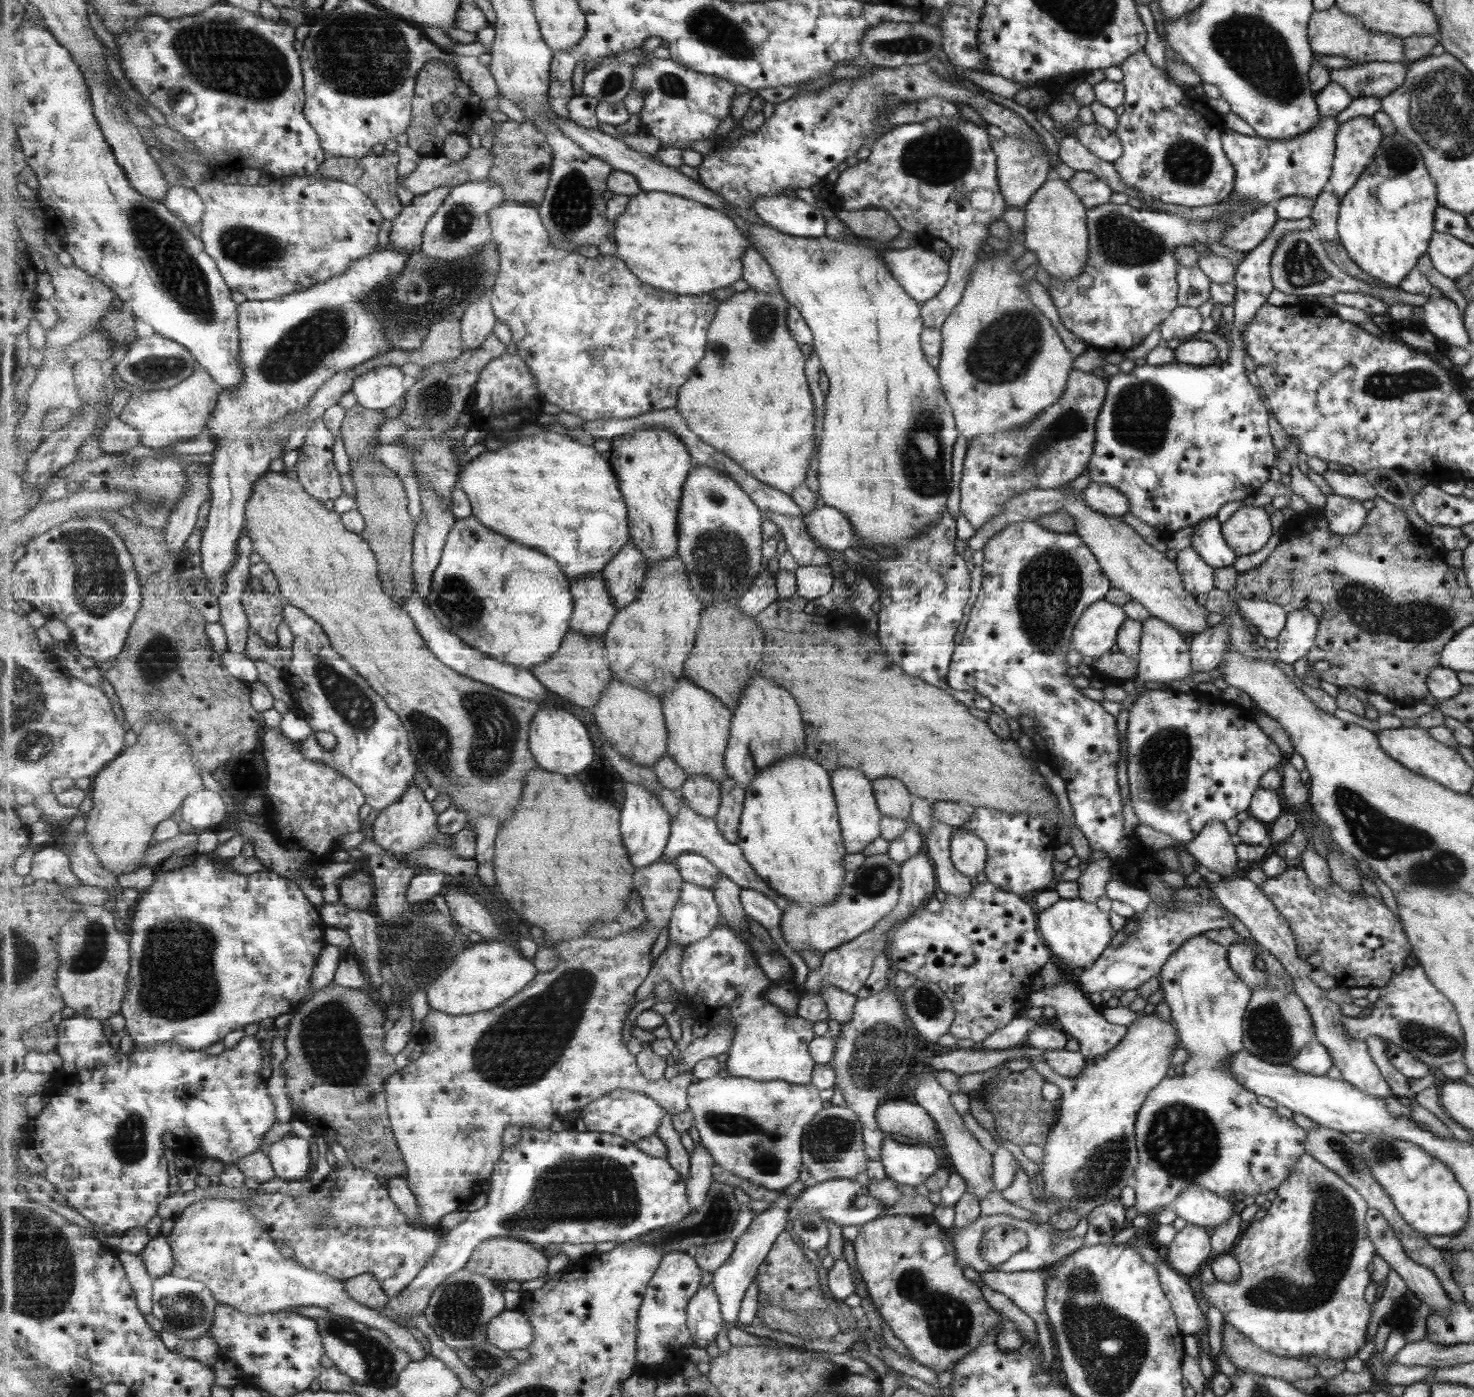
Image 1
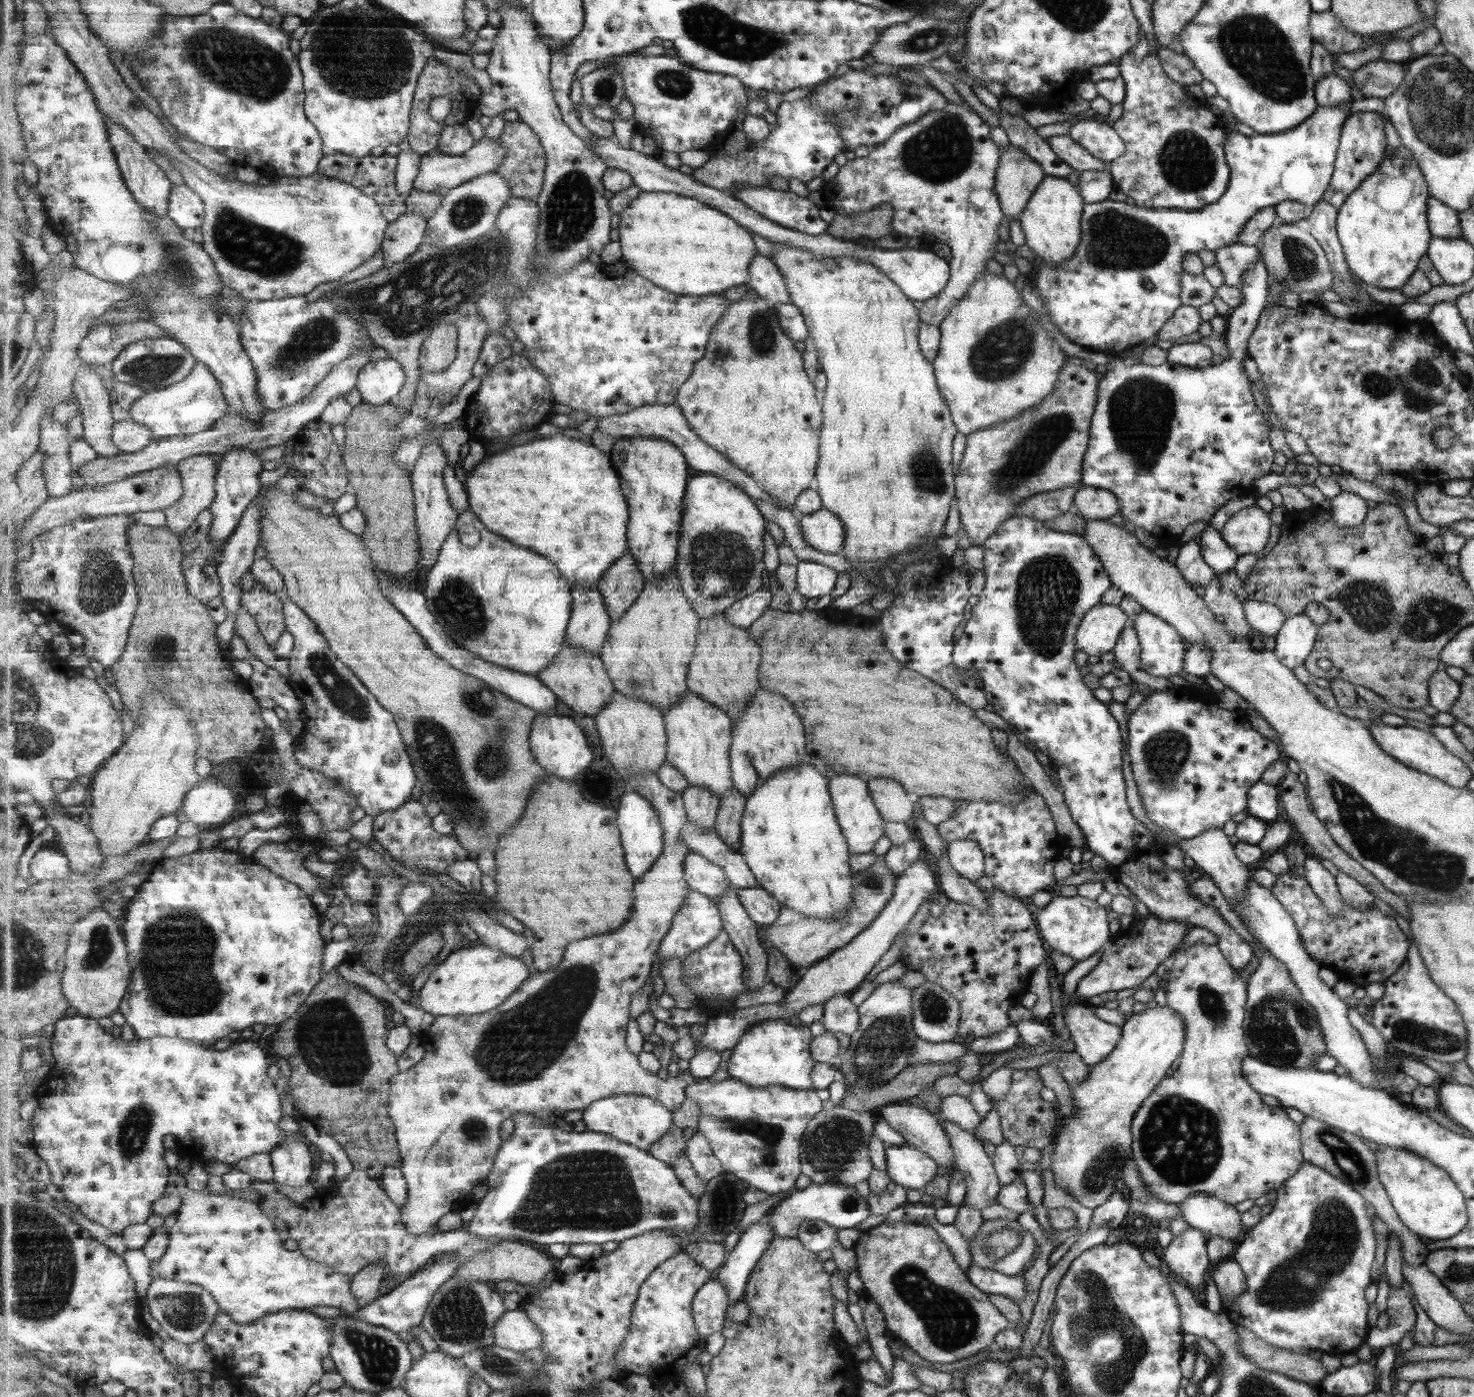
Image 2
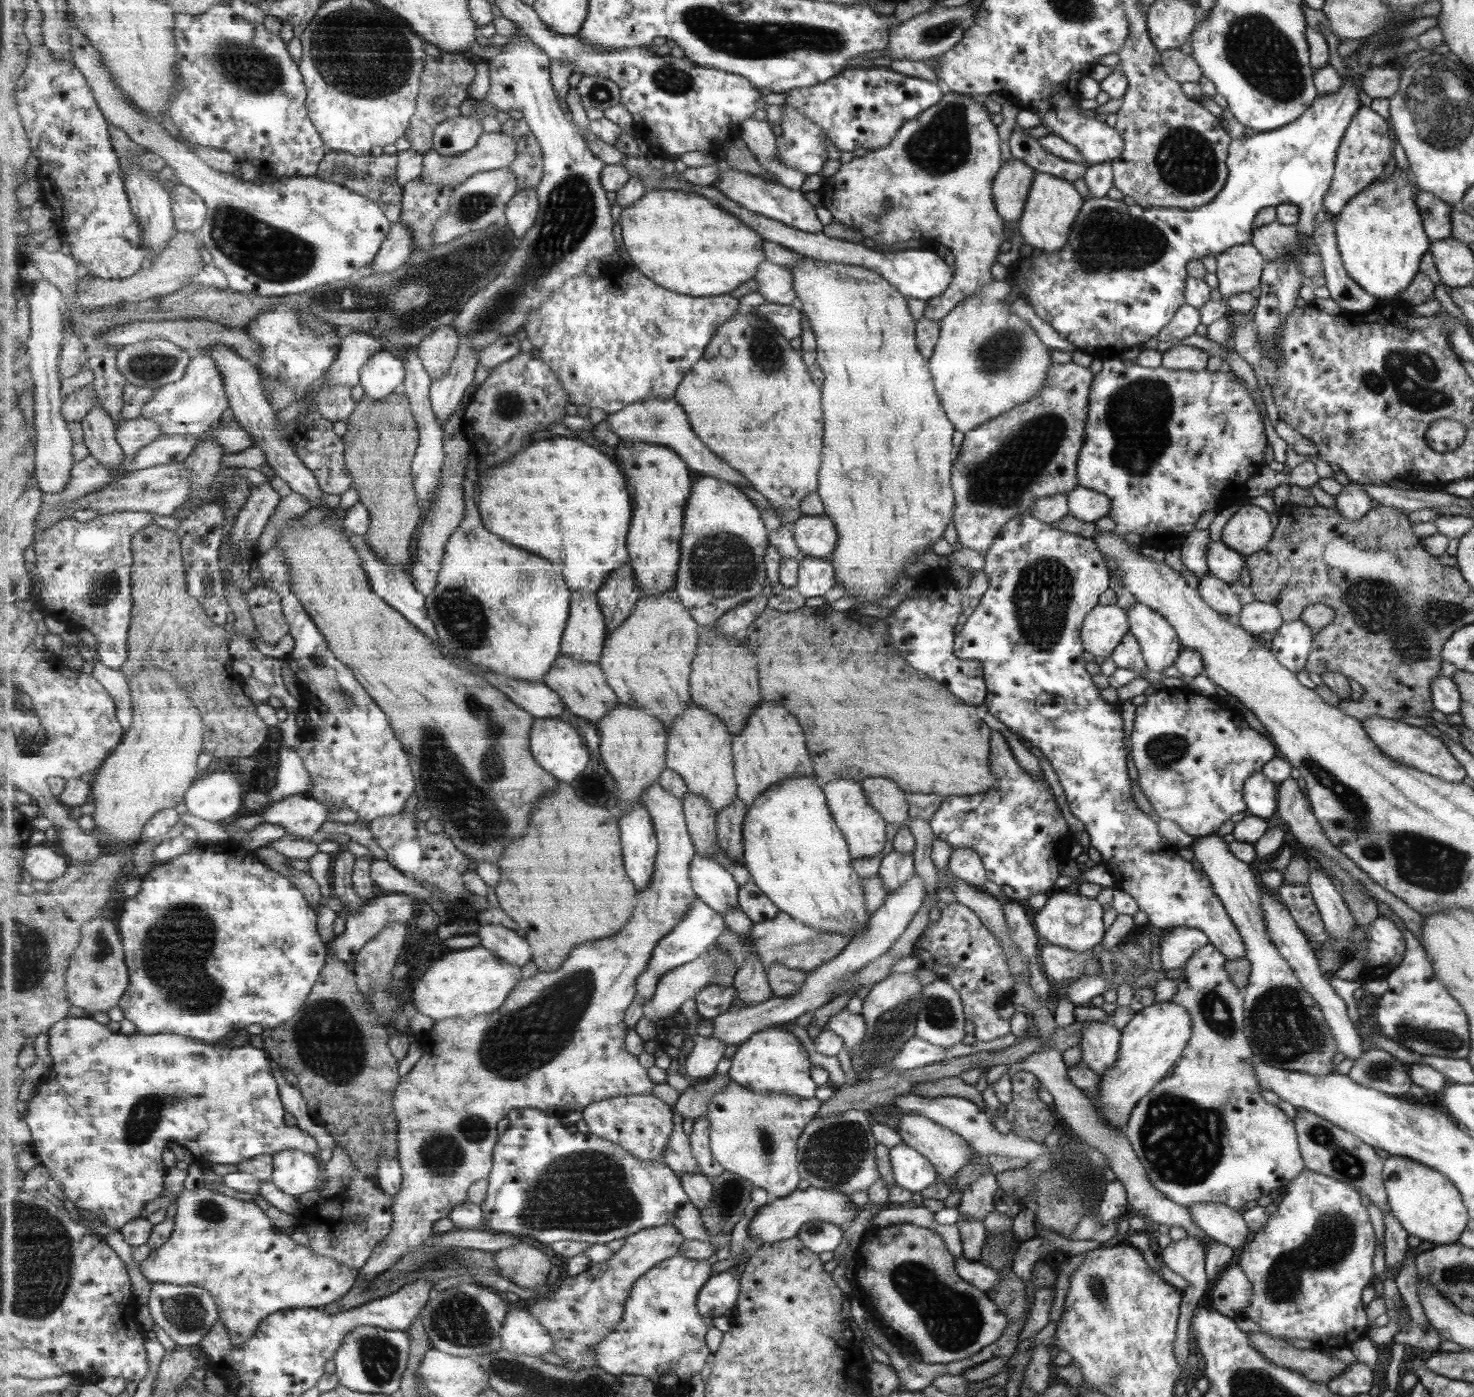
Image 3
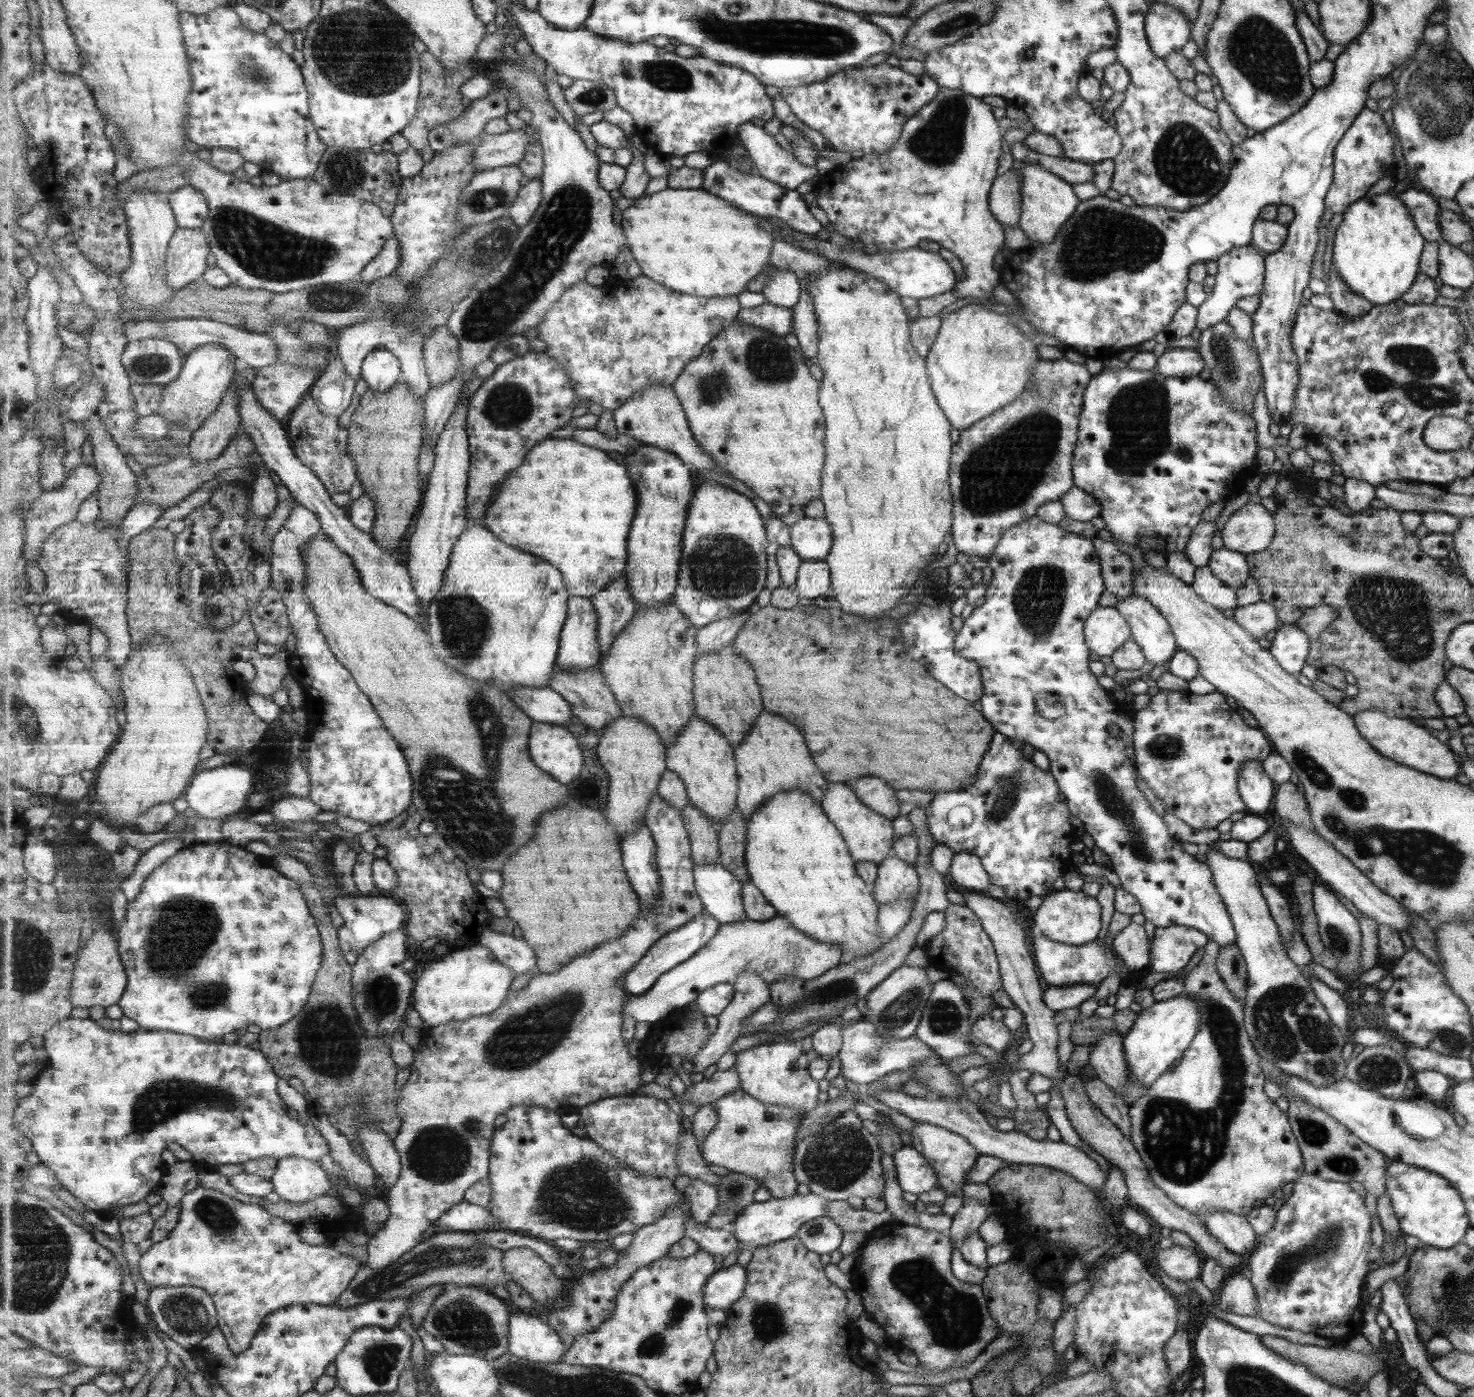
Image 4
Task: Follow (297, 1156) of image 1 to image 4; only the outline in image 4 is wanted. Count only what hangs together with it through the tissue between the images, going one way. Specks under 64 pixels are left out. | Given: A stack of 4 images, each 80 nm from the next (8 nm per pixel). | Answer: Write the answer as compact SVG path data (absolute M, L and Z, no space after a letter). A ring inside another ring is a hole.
M289 1157L279 1161L277 1173L271 1180L274 1190L282 1201L294 1204L309 1202L309 1200L317 1200L325 1194L331 1192L331 1180L325 1169L321 1168L320 1162L311 1161L309 1159L297 1159L297 1157Z

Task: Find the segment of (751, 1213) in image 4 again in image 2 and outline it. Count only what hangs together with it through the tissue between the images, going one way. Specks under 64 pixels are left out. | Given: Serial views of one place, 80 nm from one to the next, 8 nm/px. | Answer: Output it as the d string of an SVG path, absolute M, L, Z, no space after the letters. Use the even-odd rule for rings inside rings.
M811 1183L805 1189L795 1190L789 1194L766 1215L771 1217L770 1224L775 1237L797 1238L802 1220L820 1220L836 1230L853 1228L863 1223L863 1220L869 1221L869 1207L866 1198L861 1198L851 1186Z

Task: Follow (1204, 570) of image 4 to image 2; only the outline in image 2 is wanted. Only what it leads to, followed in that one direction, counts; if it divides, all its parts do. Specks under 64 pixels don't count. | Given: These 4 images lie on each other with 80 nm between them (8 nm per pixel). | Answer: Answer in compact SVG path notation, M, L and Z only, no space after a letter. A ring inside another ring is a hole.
M1217 578L1211 579L1204 586L1202 599L1206 607L1221 618L1221 622L1226 625L1232 635L1239 638L1249 637L1250 626L1246 623L1242 602L1231 591L1221 587Z

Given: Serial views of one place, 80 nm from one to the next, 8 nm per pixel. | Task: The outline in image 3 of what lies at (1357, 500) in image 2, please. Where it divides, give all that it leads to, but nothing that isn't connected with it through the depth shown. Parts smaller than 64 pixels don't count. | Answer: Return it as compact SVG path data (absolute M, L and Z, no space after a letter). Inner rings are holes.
M1353 481L1342 486L1335 497L1335 510L1347 520L1357 520L1371 508L1371 499L1366 495L1364 486Z

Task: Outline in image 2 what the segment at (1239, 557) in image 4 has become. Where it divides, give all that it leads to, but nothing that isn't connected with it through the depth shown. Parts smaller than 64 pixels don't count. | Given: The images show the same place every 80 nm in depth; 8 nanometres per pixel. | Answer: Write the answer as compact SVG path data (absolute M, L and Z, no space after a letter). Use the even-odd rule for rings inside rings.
M1209 523L1201 535L1197 536L1202 548L1202 557L1212 568L1215 578L1233 570L1238 553L1222 539L1220 531L1215 531Z

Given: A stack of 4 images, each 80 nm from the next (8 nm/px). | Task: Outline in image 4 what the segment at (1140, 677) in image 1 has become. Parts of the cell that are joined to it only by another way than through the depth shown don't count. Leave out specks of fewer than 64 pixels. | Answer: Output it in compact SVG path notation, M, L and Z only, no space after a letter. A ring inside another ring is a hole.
M1132 590L1118 599L1114 606L1130 625L1130 638L1140 646L1145 662L1156 666L1169 662L1177 651L1174 633L1170 631L1166 617L1145 597Z

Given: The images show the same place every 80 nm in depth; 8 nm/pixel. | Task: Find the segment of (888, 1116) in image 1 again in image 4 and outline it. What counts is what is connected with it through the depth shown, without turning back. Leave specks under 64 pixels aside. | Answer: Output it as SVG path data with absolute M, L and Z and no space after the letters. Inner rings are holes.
M916 1122L908 1133L911 1137L911 1147L917 1149L938 1174L939 1188L945 1191L947 1197L961 1195L961 1187L968 1184L967 1175L978 1160L978 1152L975 1152L974 1146L957 1133L927 1122Z

